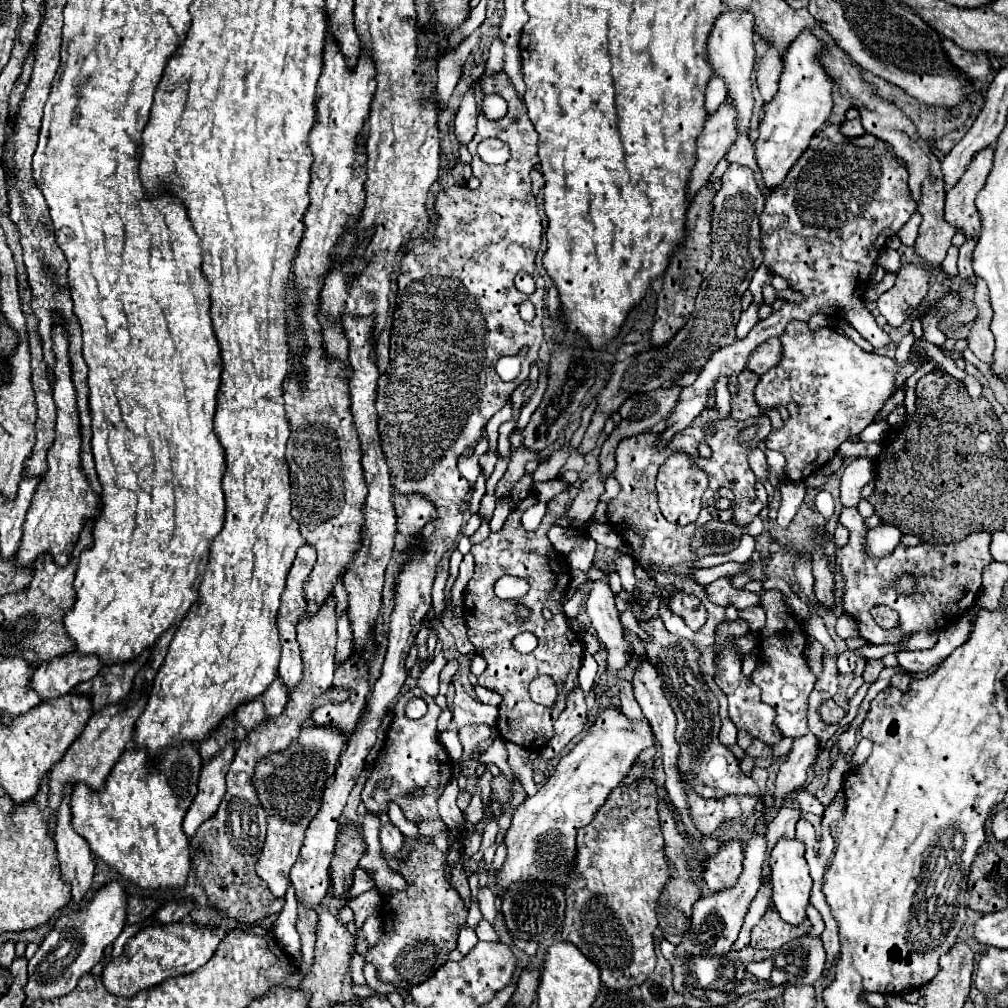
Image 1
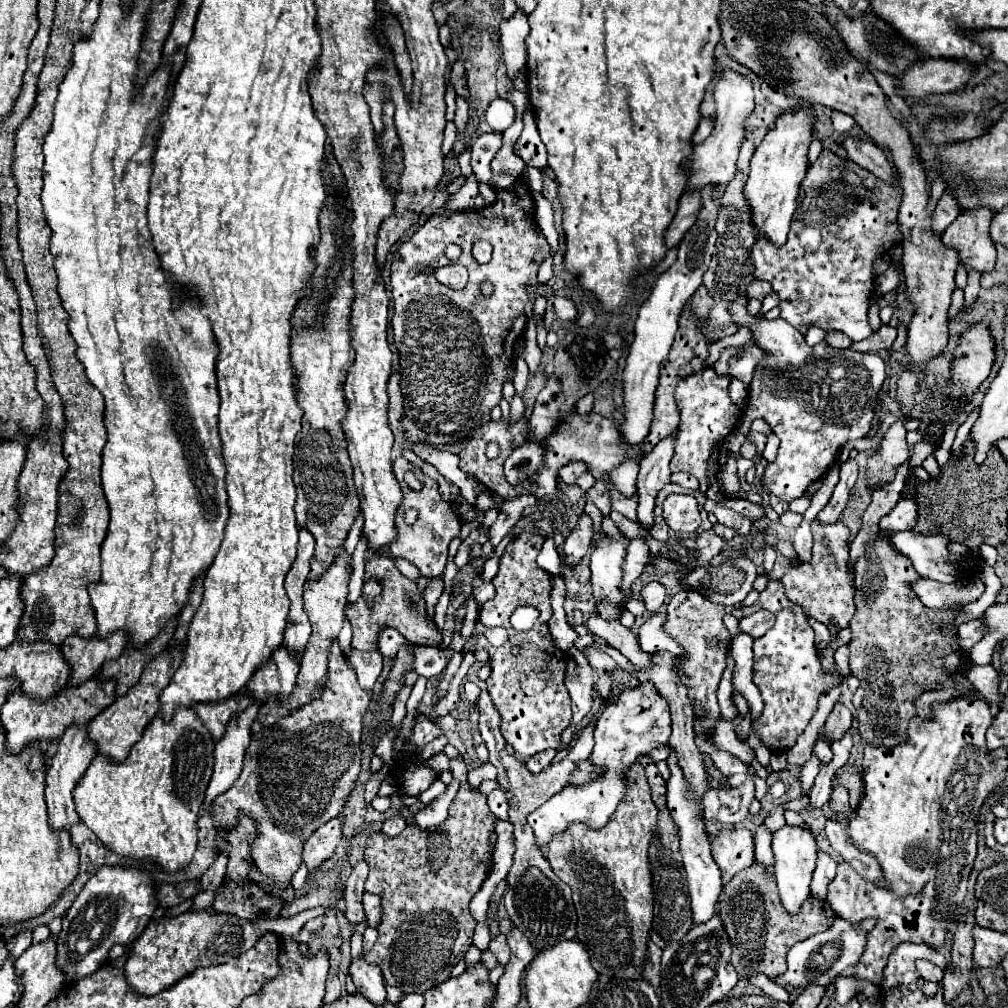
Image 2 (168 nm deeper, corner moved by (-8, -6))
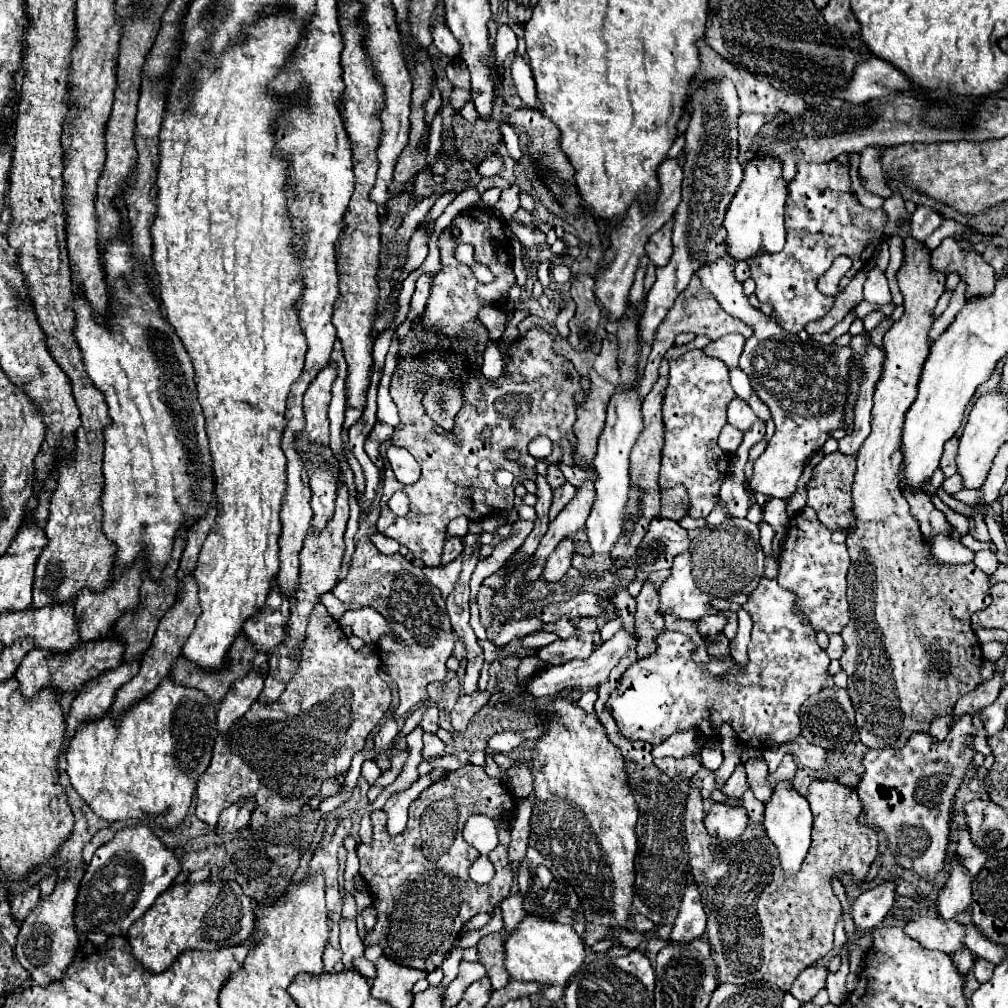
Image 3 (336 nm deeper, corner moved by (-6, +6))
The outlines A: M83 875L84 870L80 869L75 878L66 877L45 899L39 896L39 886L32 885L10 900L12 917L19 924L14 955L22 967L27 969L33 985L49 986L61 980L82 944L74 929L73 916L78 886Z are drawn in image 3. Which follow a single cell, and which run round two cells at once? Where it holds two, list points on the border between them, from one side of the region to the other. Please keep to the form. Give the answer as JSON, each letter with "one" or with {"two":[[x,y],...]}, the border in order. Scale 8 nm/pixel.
{"A":{"two":[[40,898],[21,921],[20,925]]}}

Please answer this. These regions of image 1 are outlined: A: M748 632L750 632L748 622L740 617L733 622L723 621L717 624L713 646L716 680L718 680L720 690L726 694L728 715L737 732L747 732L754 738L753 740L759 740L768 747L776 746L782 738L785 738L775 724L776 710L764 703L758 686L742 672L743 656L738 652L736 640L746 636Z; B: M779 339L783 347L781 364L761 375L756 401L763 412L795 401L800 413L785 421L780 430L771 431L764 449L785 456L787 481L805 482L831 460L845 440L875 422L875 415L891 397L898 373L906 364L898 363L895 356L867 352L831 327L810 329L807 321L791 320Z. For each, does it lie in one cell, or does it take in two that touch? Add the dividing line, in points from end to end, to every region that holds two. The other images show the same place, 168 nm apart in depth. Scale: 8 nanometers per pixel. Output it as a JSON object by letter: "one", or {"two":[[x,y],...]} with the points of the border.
{"A":"one","B":"one"}

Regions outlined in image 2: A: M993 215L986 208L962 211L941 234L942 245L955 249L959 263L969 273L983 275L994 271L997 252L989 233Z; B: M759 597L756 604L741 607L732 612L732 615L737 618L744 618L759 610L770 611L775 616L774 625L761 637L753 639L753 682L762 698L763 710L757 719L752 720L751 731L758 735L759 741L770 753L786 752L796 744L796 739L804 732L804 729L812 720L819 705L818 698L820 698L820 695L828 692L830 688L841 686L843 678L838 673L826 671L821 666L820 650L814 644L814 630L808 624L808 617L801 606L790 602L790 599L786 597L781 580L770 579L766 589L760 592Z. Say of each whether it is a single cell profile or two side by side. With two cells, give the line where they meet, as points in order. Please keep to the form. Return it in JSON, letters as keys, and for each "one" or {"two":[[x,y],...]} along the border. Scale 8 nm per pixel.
{"A":"one","B":"one"}

